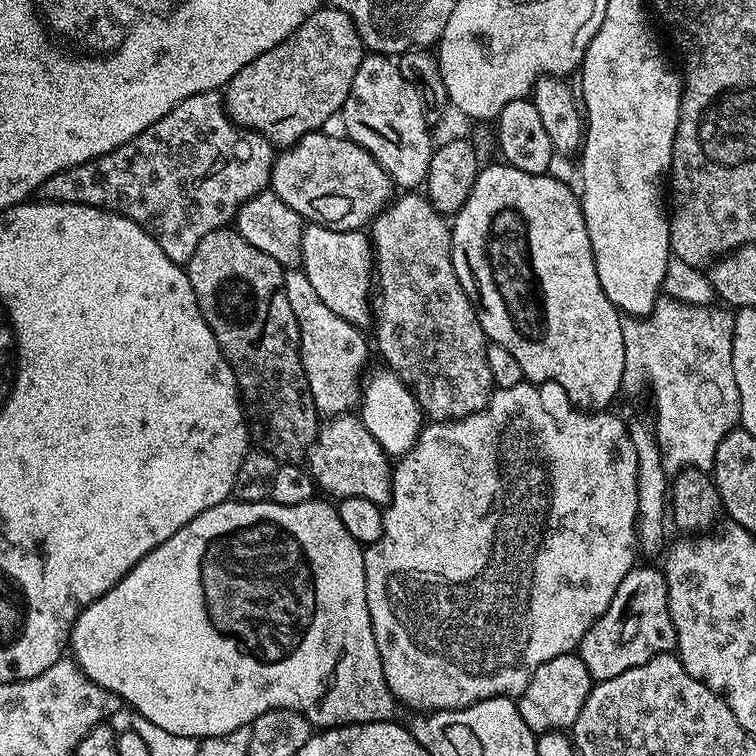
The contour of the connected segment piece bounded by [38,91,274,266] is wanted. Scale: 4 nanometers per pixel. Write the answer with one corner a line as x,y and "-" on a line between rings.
219,91
203,92
174,106
170,114
158,118
158,122
130,138
130,142
46,178
38,192
44,195
41,197
45,201
54,204
85,204
130,218
156,239
158,246
162,246
162,254
166,254
170,262
184,266
206,234
216,228
229,227
240,207
271,185
273,163
273,144
261,132
251,132
233,124

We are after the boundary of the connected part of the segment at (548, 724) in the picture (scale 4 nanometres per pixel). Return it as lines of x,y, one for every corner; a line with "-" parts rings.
563,652
558,658
550,658
550,662
542,665
528,679
526,690
519,693
518,703
522,722
526,722
526,726
530,726
534,734
571,729
590,694
593,683
592,676
586,670
580,655

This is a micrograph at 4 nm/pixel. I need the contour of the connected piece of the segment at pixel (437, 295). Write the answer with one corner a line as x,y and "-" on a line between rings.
400,195
384,211
379,212
370,225
370,239
374,249
374,280
378,292
380,288
380,297
374,300
374,328
376,324
376,340
384,355
383,363
412,389
420,407
429,417
432,415
433,421
473,416
488,406
494,391
490,362
486,358
490,341
480,325
476,305
466,290
462,290
458,274
454,274
449,221
433,206
427,195

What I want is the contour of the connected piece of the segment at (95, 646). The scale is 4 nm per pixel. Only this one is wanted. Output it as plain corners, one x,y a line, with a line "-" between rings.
313,498
298,506
271,502
225,502
186,522
178,534
166,538
166,542
139,560
106,595
80,611
70,629
70,656
77,669
113,697
121,696
133,708
136,716
154,722
154,726
162,726
162,730
170,730
170,734
197,738
224,736
230,730
249,727
259,716
275,708
300,712
320,730
343,728
345,724
395,721
398,701
390,686
384,683
384,671
378,659
366,602
364,548
357,540
350,538
335,507
320,499

